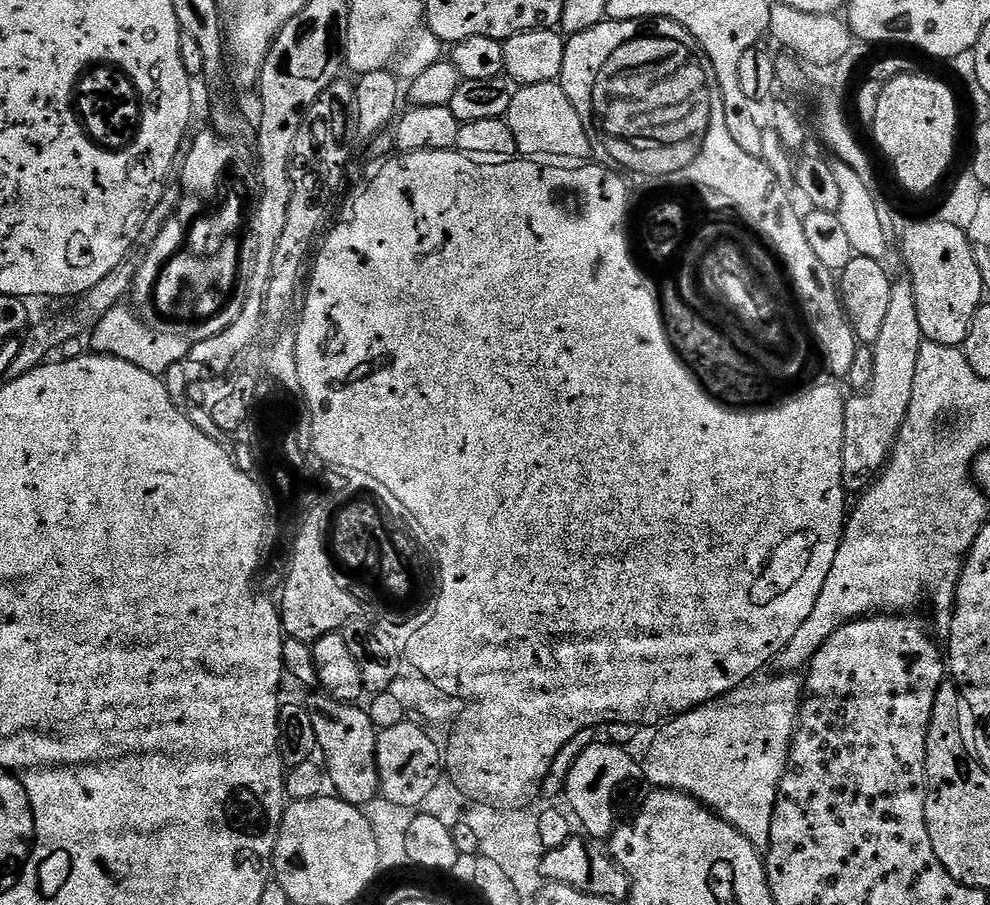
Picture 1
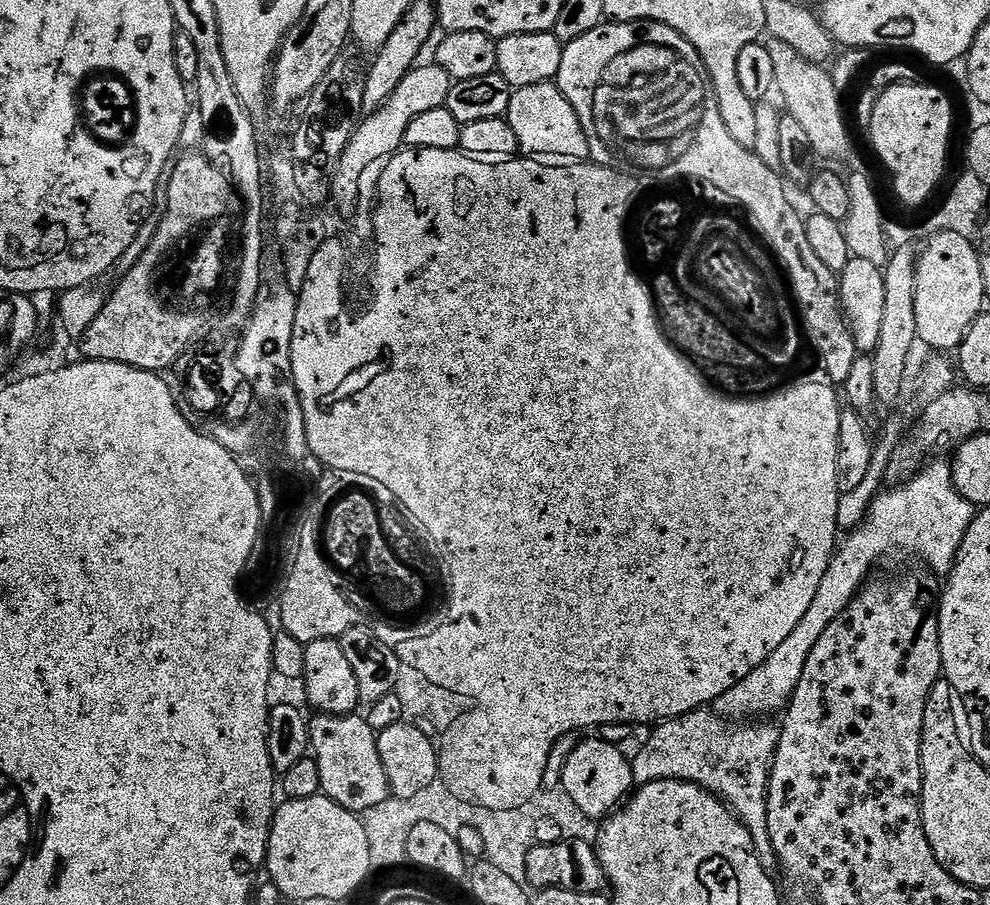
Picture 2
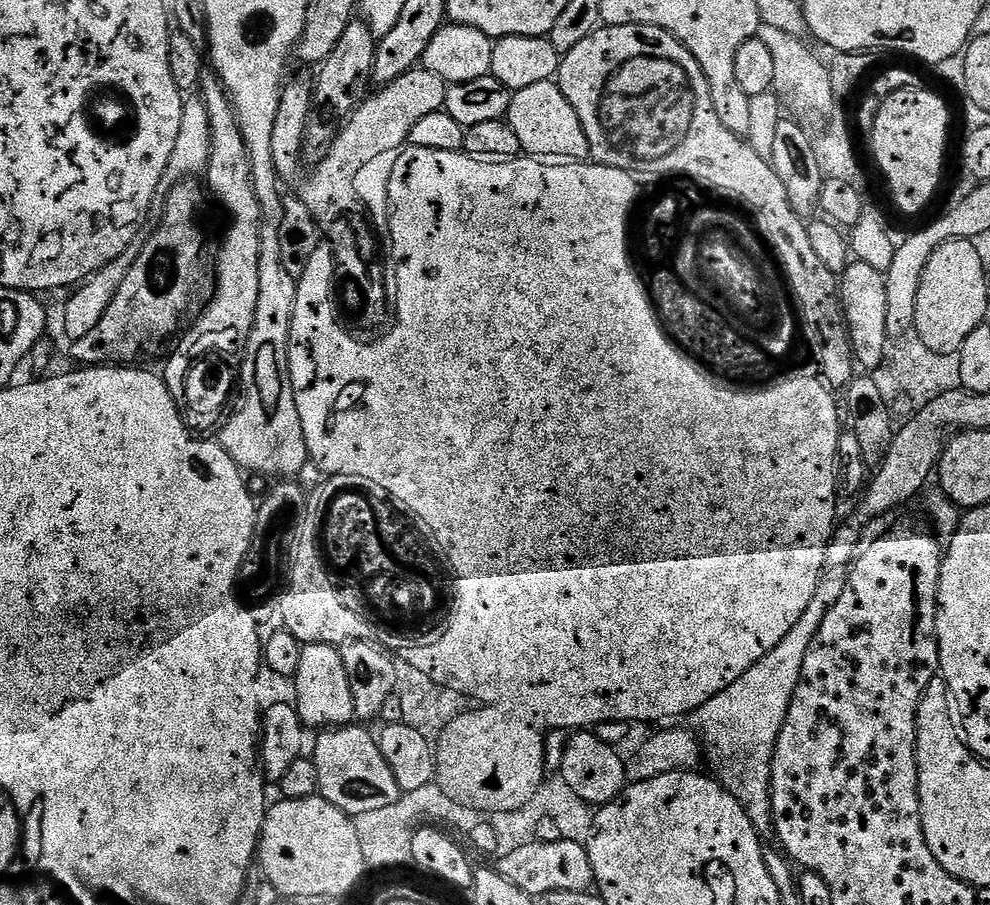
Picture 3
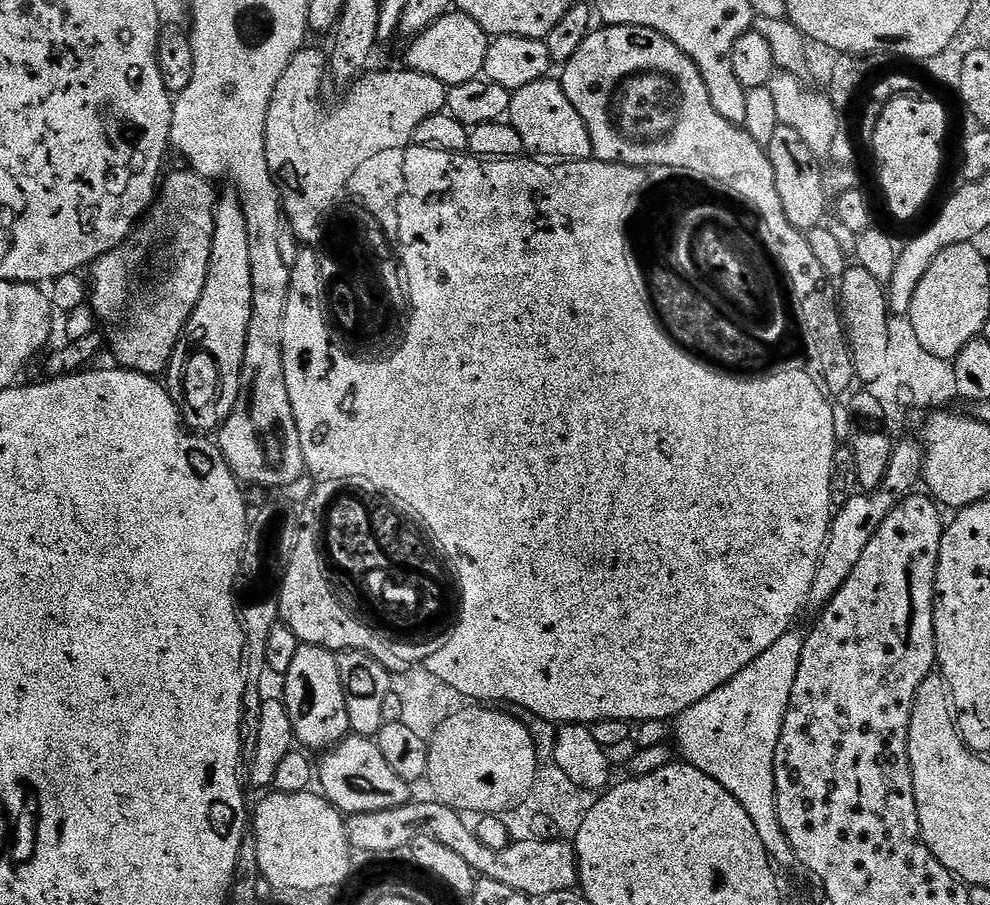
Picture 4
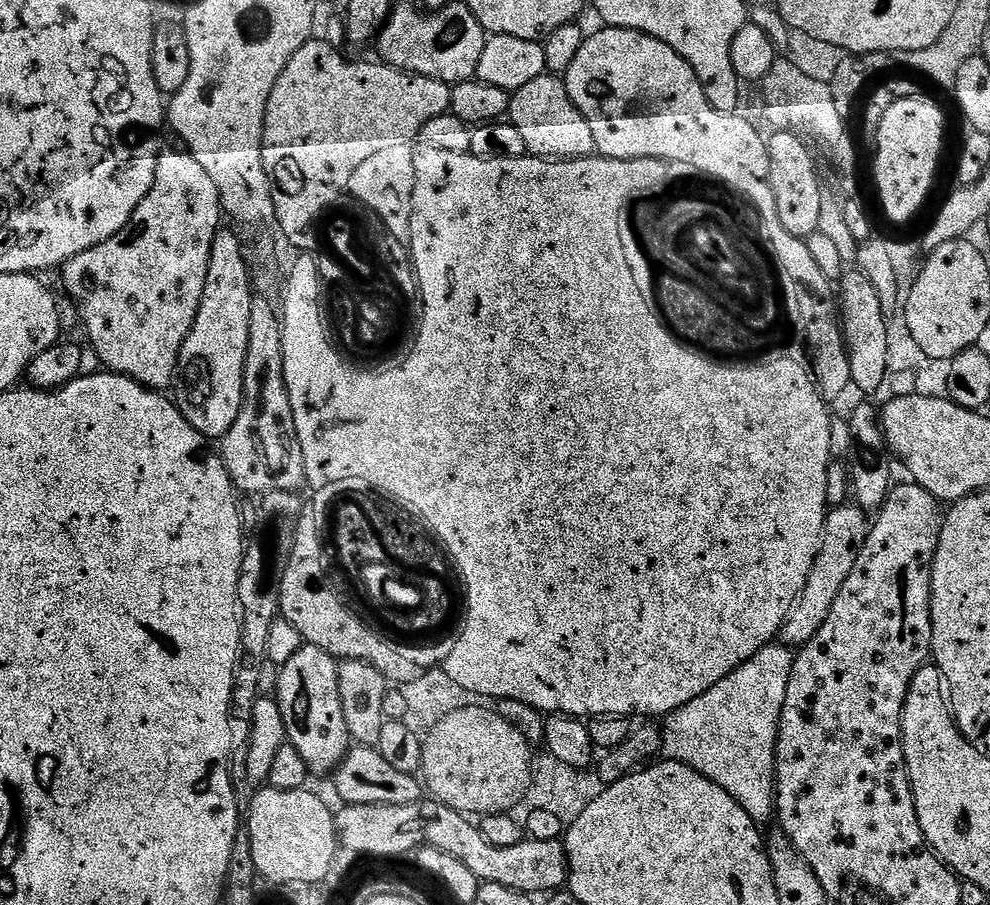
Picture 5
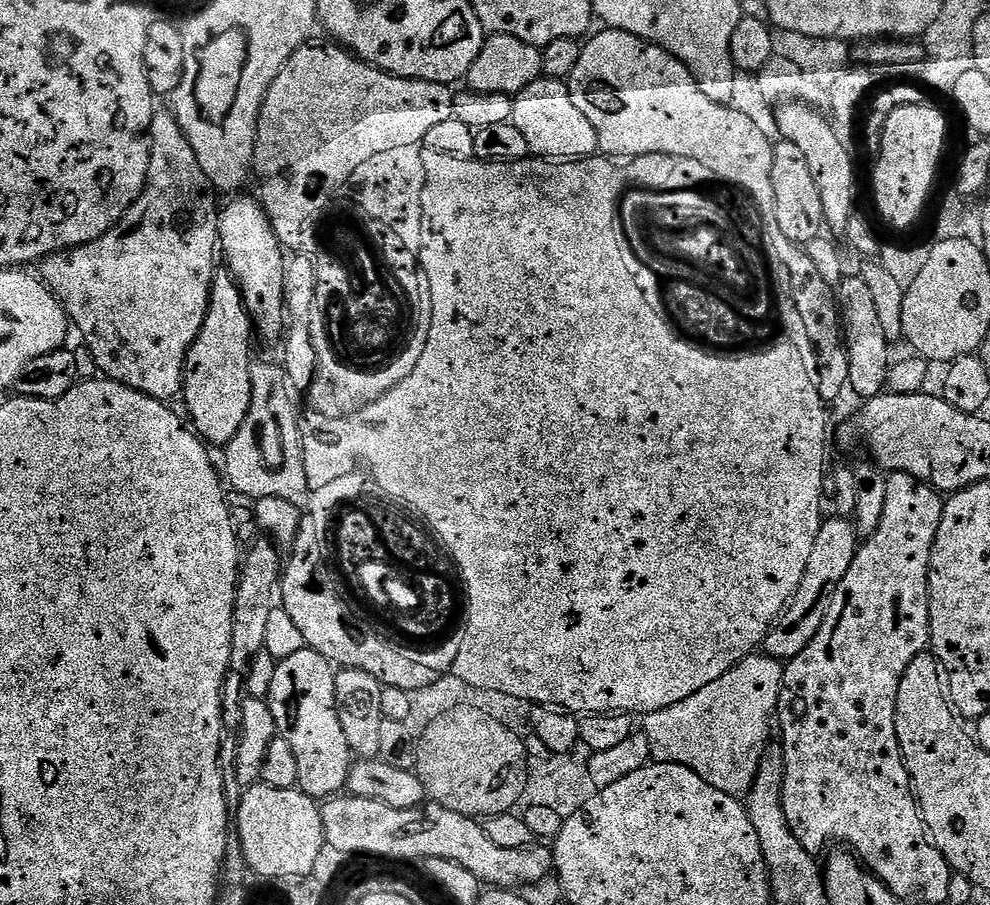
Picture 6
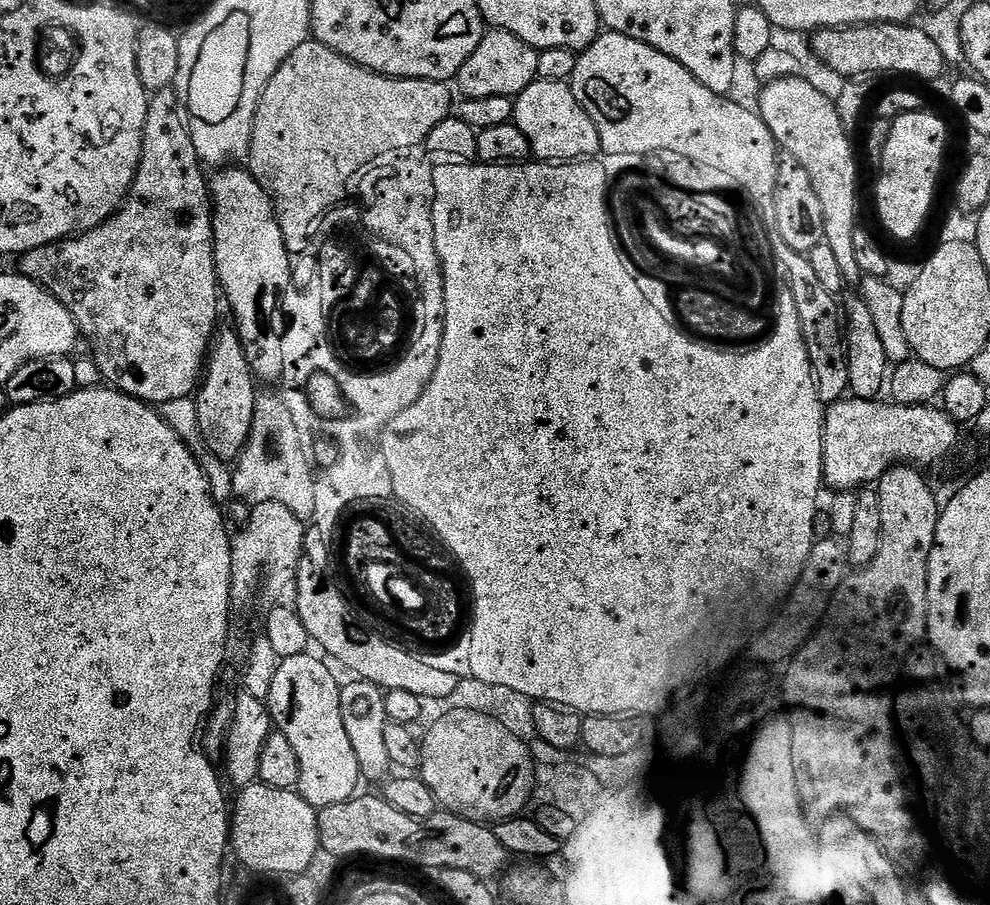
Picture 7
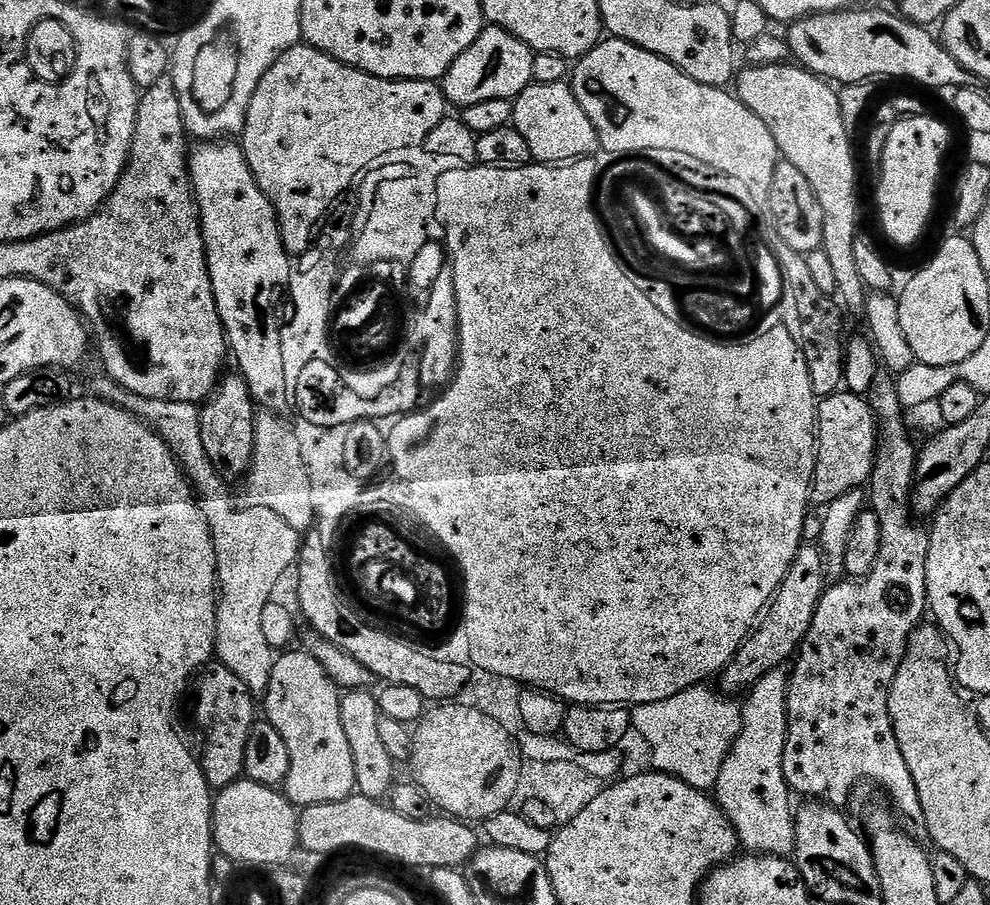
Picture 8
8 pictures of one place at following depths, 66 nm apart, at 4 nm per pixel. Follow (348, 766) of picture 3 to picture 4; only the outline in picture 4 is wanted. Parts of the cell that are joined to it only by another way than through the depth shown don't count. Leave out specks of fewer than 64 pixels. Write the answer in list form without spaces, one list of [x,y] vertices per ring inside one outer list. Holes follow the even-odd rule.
[[[349,735],[334,748],[323,753],[324,761],[318,764],[318,788],[324,799],[339,808],[341,813],[377,812],[400,808],[409,803],[409,781],[398,778],[394,769],[382,758],[375,739],[366,736]]]

